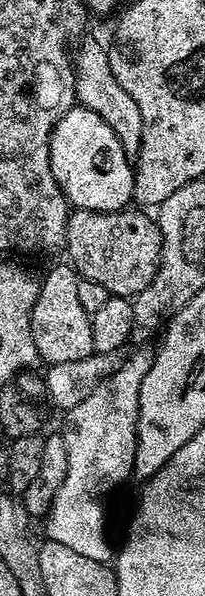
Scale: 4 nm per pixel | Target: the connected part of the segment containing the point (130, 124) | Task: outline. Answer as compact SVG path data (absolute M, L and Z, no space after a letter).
M89 35L83 36L80 44L82 50L79 53L77 50L73 58L75 98L81 108L96 111L96 115L100 115L100 119L104 119L104 123L116 131L127 157L137 158L144 135L144 119L140 119L140 107L136 107L136 99L132 99L132 95L128 95L128 91L116 83L116 75L112 75L109 48Z

